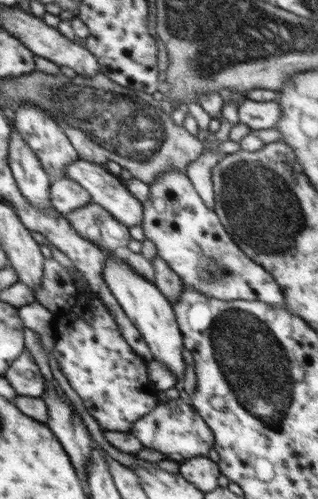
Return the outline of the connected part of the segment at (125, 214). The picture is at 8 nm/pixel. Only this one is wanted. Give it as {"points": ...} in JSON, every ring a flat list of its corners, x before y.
{"points":[[80,157,66,167,65,177,79,183,93,202,109,210,123,225,142,225,144,205,131,195,122,179,109,172,104,165]]}

